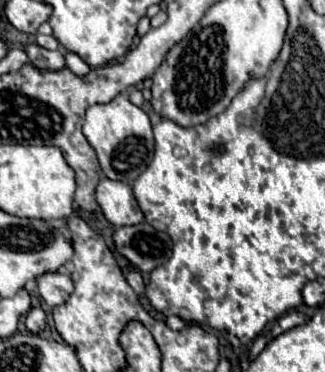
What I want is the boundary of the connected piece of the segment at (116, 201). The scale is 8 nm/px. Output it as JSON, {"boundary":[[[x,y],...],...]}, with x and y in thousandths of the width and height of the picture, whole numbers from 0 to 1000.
{"boundary":[[[317,476],[298,497],[298,546],[323,589],[354,610],[422,605],[440,594],[440,567],[428,562],[397,492]]]}

